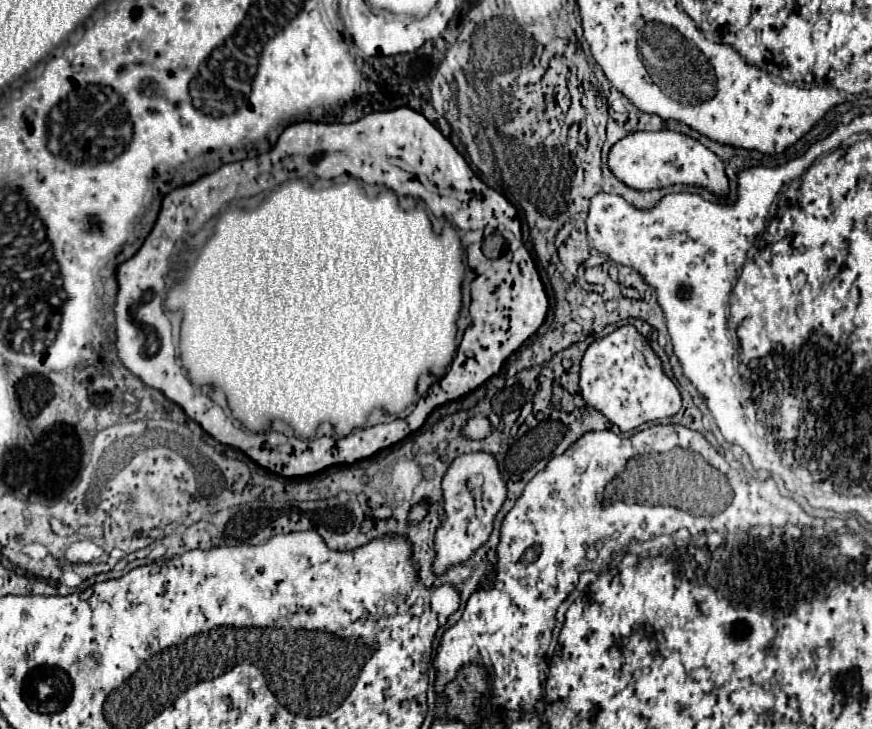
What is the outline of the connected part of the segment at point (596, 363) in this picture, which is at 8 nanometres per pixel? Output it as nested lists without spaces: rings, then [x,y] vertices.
[[[624,325],[592,341],[580,365],[580,391],[584,401],[604,413],[620,431],[632,431],[648,421],[672,417],[682,405],[676,383],[664,375],[660,358],[634,325]]]

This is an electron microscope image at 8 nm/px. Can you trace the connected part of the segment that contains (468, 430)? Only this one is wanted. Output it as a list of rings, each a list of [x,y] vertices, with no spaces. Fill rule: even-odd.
[[[474,415],[466,421],[466,425],[460,431],[466,439],[484,439],[492,433],[492,423],[484,415]]]

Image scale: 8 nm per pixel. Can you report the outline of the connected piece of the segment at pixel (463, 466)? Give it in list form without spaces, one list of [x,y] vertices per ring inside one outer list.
[[[484,451],[458,455],[442,479],[442,497],[444,497],[446,515],[434,533],[434,549],[436,549],[432,561],[434,575],[442,575],[450,567],[464,563],[480,545],[488,541],[492,533],[494,517],[506,499],[506,483],[500,475],[496,459]]]

